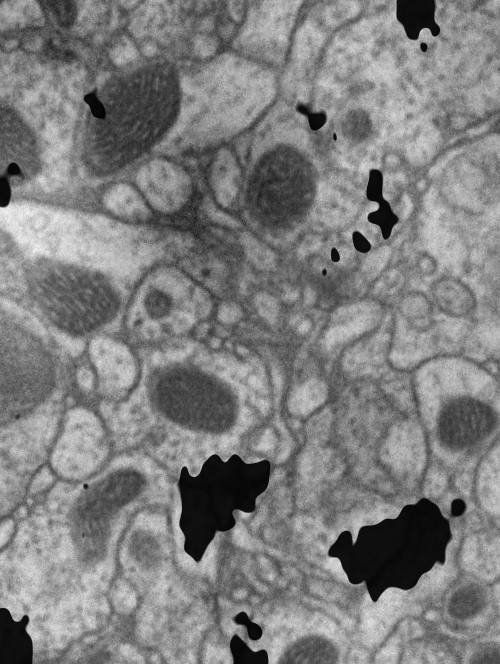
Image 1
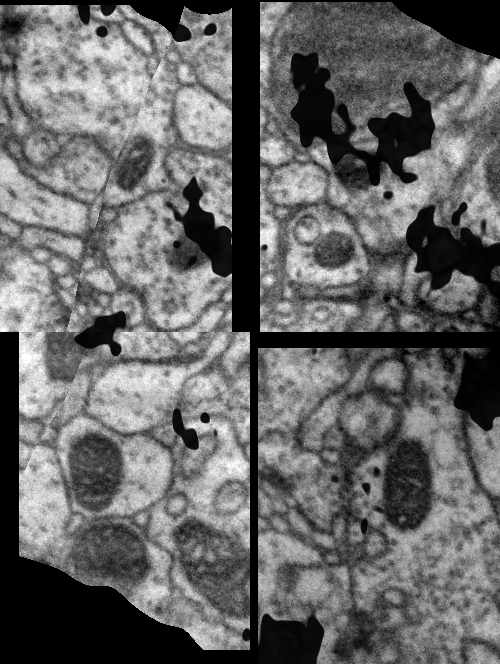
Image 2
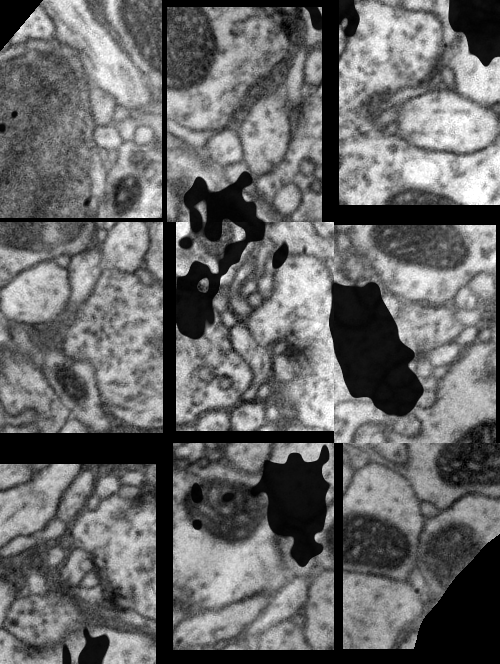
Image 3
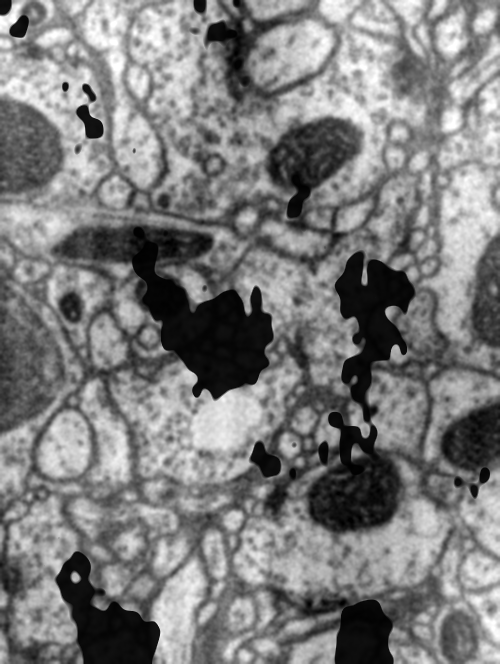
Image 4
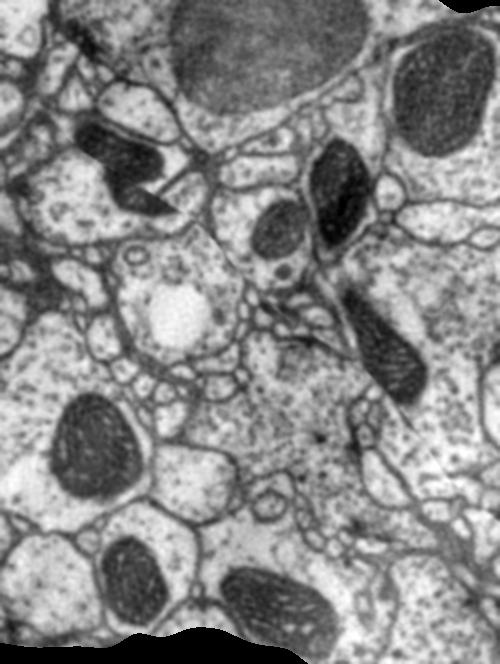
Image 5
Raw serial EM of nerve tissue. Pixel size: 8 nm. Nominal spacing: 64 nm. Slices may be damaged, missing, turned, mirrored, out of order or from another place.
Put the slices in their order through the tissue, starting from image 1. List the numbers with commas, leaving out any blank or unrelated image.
1, 2, 3, 4, 5

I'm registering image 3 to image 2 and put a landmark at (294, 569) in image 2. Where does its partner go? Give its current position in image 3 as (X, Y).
(478, 373)

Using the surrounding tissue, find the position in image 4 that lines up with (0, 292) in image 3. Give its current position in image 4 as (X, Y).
(42, 466)

